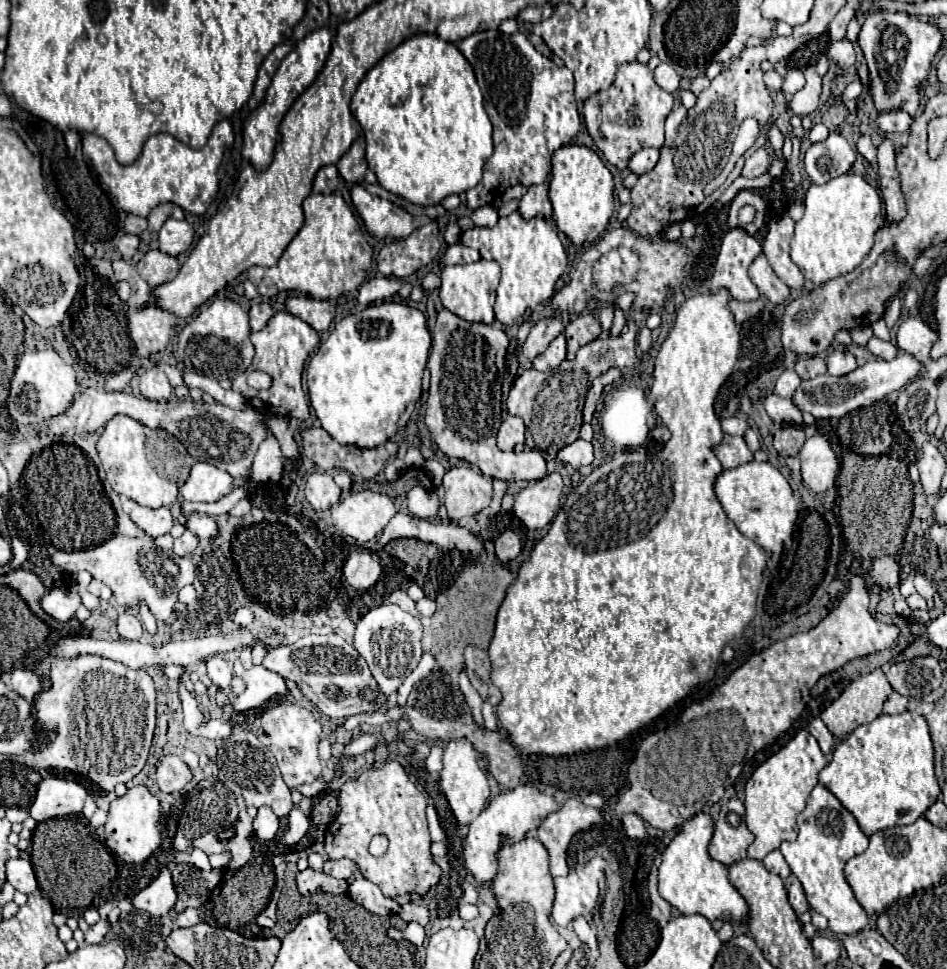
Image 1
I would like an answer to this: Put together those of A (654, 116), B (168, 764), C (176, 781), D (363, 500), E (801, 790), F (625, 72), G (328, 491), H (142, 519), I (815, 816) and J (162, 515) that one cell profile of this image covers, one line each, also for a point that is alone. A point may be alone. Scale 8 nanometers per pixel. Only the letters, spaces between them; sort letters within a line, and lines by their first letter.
A F
B C
D
E
G
H J
I

